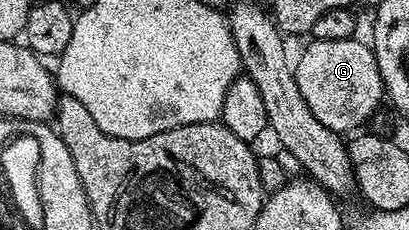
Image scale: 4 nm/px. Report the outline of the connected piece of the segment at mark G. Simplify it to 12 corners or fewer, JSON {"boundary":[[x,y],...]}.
{"boundary":[[316,41],[294,78],[312,115],[346,135],[384,101],[373,48]]}

